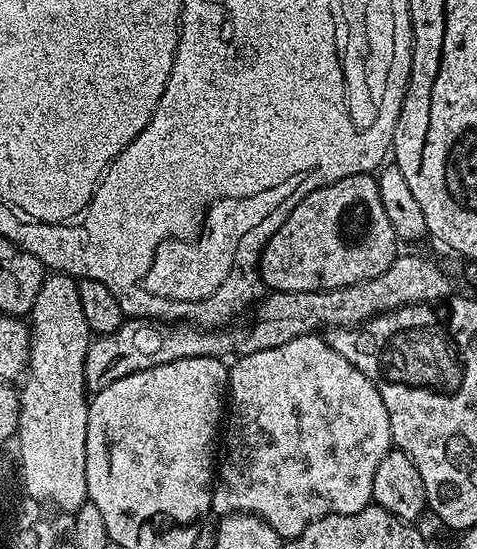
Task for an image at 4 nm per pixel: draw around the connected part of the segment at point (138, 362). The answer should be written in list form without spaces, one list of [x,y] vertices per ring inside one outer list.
[[[404,254],[397,256],[390,268],[382,272],[382,276],[374,276],[370,280],[362,280],[358,284],[350,284],[333,290],[311,290],[310,292],[268,292],[261,297],[255,307],[256,319],[252,327],[237,342],[227,346],[220,339],[219,329],[201,328],[188,320],[166,322],[151,318],[128,318],[117,330],[109,334],[93,337],[86,352],[86,368],[84,369],[84,385],[95,392],[114,384],[114,380],[122,380],[122,376],[134,376],[134,372],[146,372],[146,368],[158,368],[162,364],[170,364],[183,358],[220,358],[229,350],[232,356],[262,352],[266,348],[278,348],[282,344],[290,344],[290,340],[298,340],[307,334],[327,331],[334,326],[363,326],[378,314],[385,314],[403,306],[419,306],[421,304],[439,304],[453,293],[452,282],[444,275],[440,266],[435,266],[428,258],[420,254]]]

